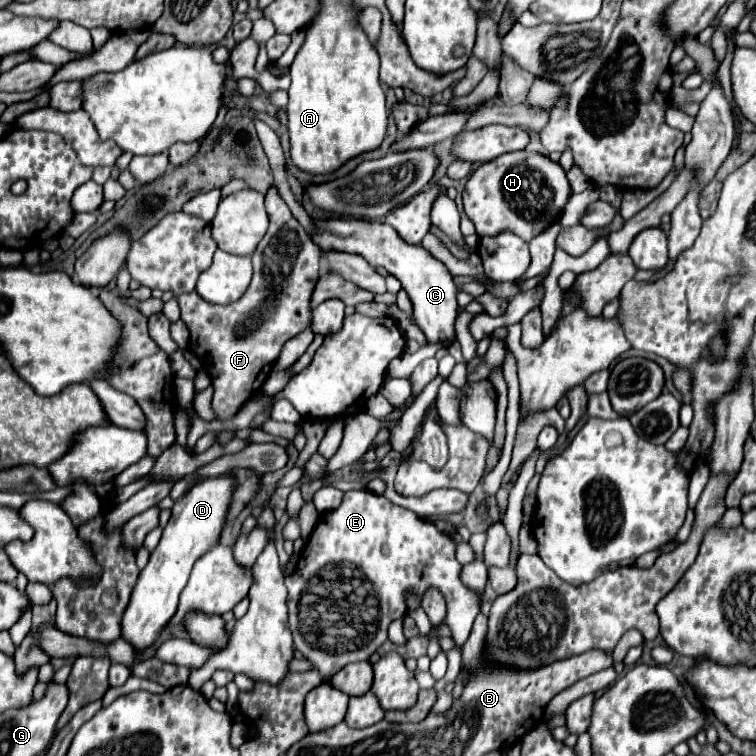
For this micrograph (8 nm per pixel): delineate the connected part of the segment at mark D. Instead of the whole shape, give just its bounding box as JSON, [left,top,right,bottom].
[120,474,236,654]

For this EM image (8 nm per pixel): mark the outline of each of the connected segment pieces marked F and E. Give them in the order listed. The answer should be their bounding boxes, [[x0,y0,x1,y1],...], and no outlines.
[[178,186,322,420],[286,490,480,678]]

